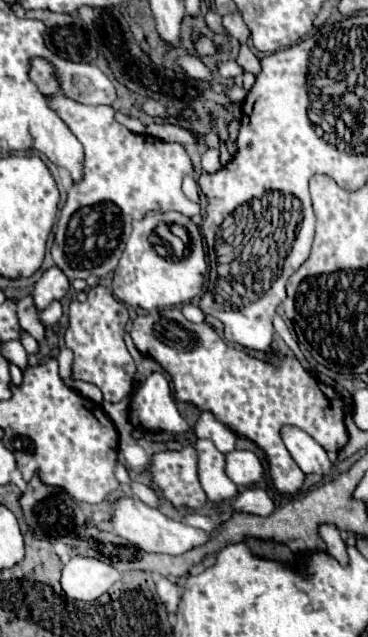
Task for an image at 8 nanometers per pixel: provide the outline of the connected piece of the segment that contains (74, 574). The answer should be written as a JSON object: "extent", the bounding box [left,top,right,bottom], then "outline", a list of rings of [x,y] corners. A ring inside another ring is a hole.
{"extent":[62,557,120,601],"outline":[[[72,557],[62,569],[62,589],[70,599],[78,601],[94,601],[102,593],[106,593],[116,581],[120,573],[98,559],[88,557]]]}

